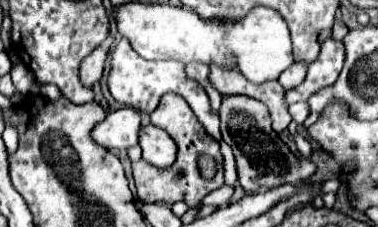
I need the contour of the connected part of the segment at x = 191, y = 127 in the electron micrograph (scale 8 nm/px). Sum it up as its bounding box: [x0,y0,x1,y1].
[132,92,224,206]

